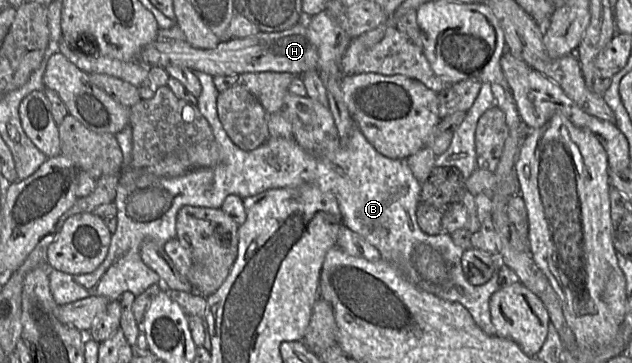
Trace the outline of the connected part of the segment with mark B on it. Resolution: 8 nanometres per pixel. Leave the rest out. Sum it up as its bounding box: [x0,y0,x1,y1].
[49,72,501,335]

